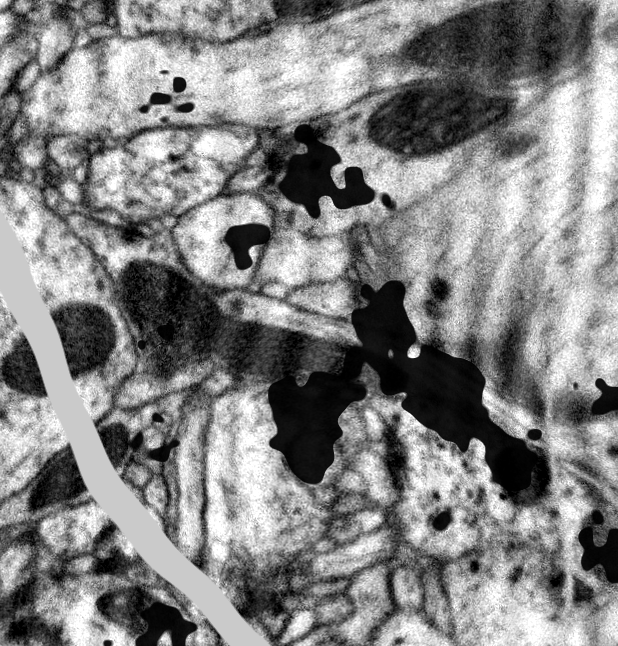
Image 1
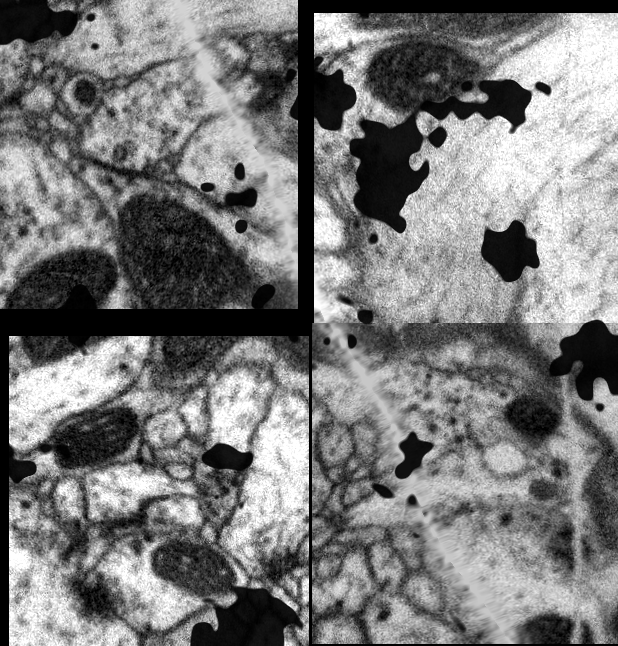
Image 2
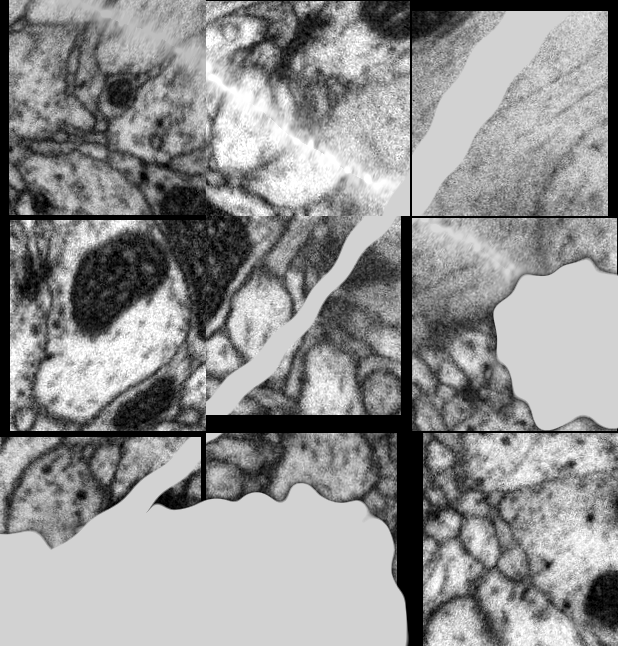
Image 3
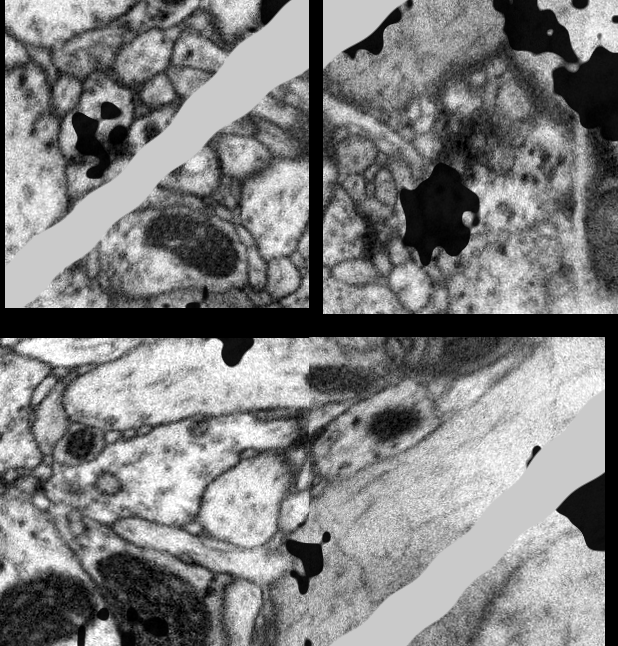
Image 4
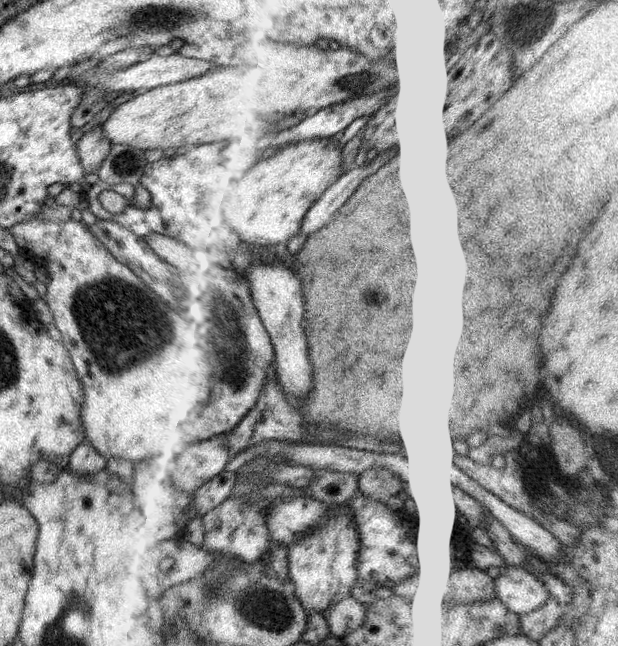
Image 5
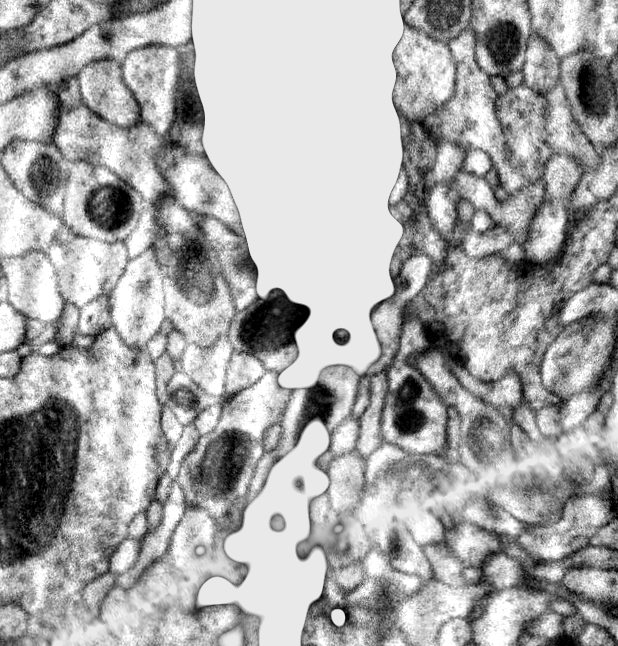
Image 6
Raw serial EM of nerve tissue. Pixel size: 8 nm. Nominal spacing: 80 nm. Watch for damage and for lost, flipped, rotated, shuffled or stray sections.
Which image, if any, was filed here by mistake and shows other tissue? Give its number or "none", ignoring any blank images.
6

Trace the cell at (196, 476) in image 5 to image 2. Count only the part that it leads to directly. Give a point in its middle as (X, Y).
(164, 429)

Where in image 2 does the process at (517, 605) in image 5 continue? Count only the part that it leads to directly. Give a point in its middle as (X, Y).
(387, 567)

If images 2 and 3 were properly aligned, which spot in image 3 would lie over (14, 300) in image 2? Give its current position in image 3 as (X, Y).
(79, 299)

